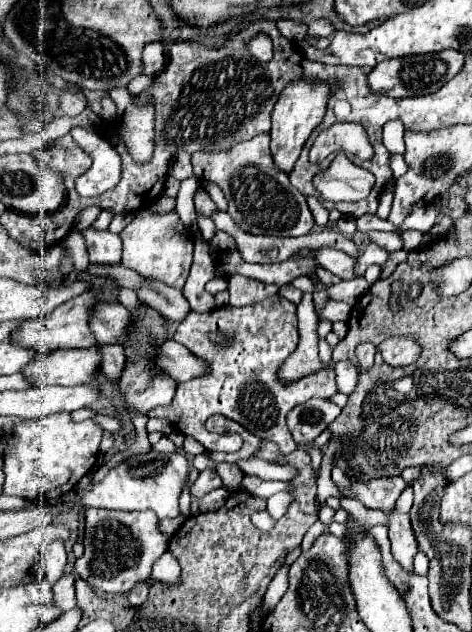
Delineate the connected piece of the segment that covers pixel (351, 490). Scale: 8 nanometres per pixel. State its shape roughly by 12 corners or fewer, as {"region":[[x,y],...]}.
{"region":[[403,477],[338,486],[365,507],[391,511],[405,487]]}

